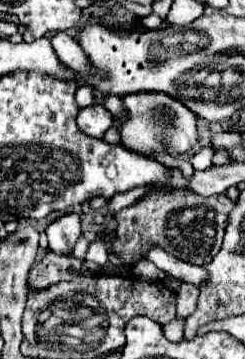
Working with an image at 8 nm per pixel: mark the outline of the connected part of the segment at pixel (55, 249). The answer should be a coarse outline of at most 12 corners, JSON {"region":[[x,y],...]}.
{"region":[[67,214],[47,226],[49,250],[69,256],[81,236],[79,216]]}

